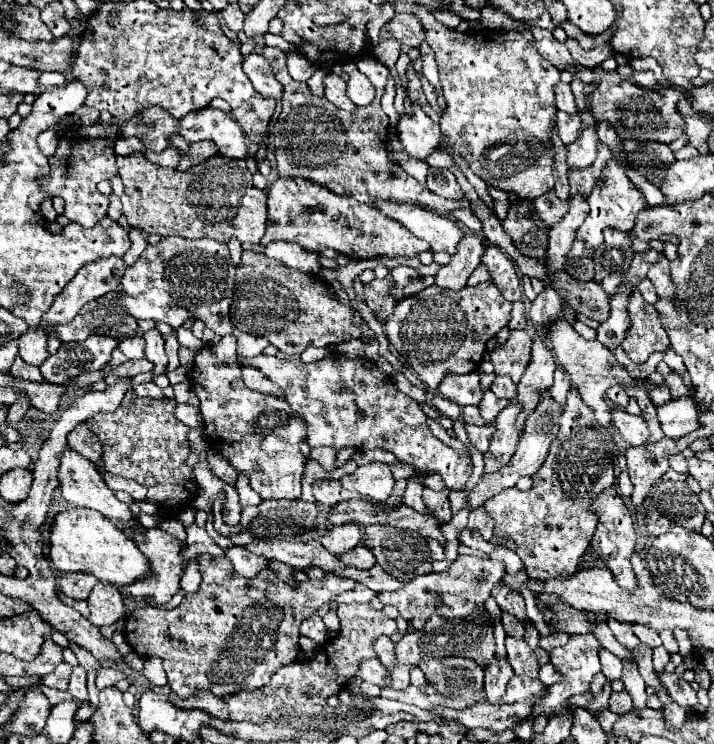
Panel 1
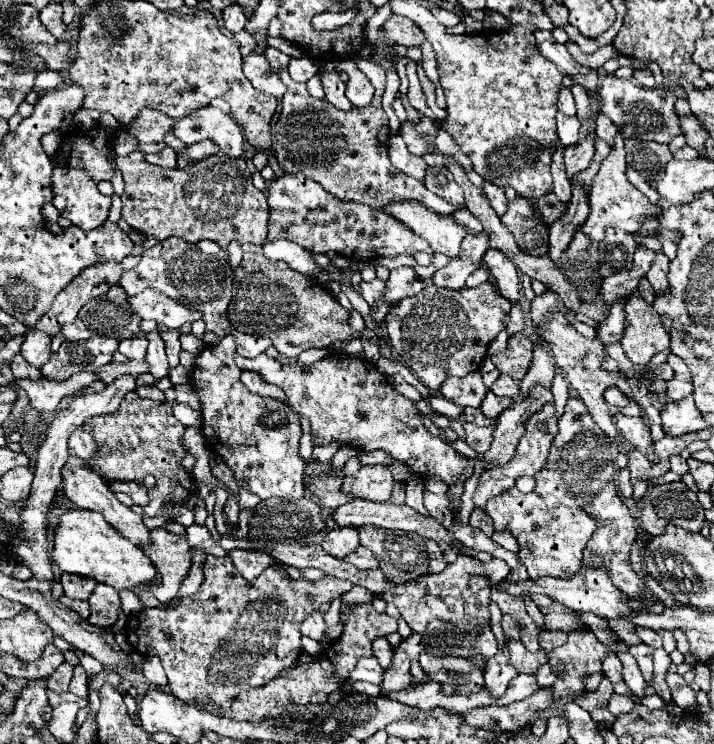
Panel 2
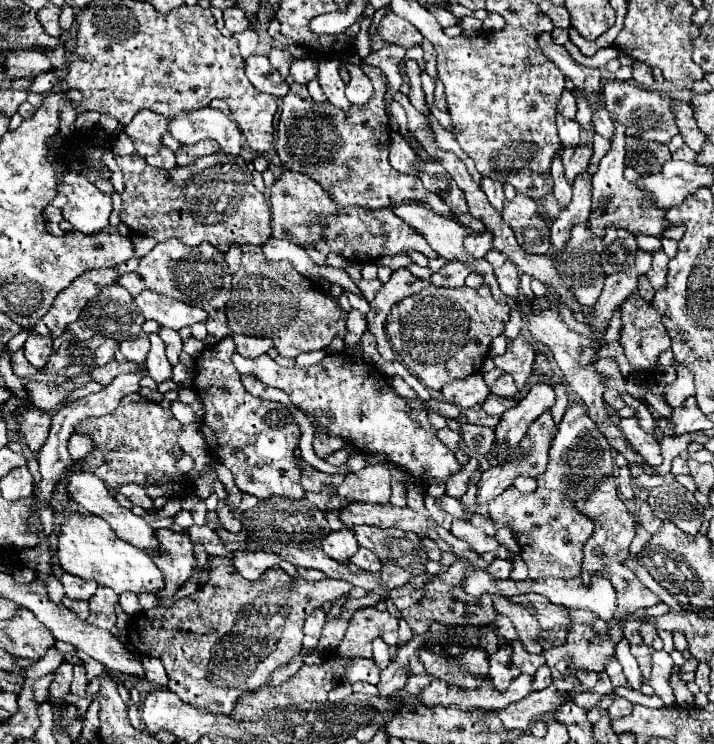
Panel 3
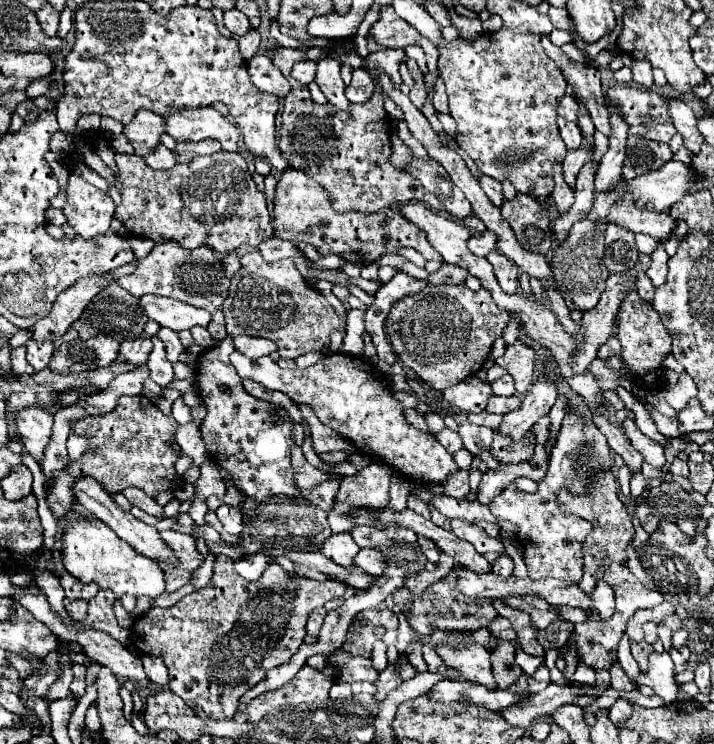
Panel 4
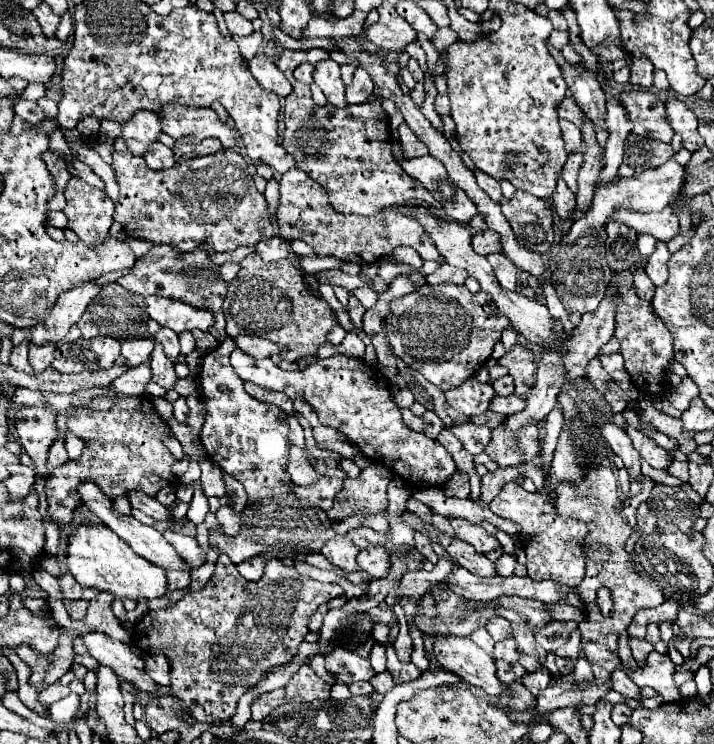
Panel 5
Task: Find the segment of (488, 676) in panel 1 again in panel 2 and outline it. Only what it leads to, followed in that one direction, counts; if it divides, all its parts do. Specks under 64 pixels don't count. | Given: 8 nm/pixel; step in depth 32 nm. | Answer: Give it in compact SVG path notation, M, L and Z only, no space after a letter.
M502 648L492 660L488 660L488 666L484 670L484 680L486 688L490 690L492 696L502 696L508 688L508 682L516 676L516 668L510 664L508 648Z

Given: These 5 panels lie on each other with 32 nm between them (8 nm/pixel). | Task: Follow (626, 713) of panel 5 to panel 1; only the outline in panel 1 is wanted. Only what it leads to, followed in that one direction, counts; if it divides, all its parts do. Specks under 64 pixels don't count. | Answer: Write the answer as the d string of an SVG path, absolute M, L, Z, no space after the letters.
M612 692L612 696L610 696L610 706L608 706L610 712L626 714L626 712L630 712L632 708L634 708L634 706L632 706L632 698L628 696L628 692Z

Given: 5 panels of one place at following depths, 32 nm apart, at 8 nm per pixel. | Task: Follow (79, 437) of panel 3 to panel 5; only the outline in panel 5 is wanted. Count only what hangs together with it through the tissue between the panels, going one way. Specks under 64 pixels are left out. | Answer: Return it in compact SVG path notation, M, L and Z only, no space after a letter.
M67 432L64 438L64 446L66 446L66 452L68 452L68 458L78 458L84 450L84 440L80 440L77 436L74 436L71 432Z

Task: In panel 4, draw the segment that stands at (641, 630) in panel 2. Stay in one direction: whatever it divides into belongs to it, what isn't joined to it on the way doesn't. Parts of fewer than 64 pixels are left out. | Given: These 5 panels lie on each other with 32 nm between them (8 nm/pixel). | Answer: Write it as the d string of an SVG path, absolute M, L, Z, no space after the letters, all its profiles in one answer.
M648 622L643 625L644 639L651 645L653 645L655 651L661 653L664 651L663 644L659 639L657 632L657 624L653 622Z

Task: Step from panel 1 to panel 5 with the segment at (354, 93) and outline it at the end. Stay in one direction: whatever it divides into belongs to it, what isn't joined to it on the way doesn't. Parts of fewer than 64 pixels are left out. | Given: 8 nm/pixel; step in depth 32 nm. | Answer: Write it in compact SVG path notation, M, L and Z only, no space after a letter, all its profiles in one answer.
M358 68L356 74L354 74L354 82L352 86L346 88L346 102L348 104L360 104L364 102L374 90L374 84L372 84L372 78L368 76L366 70Z

